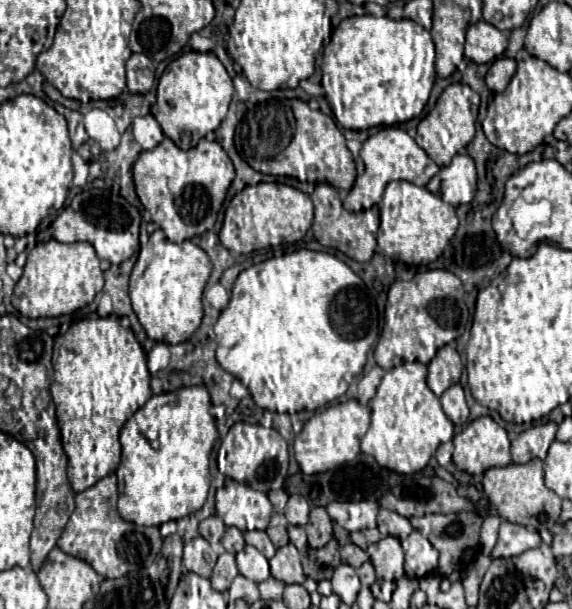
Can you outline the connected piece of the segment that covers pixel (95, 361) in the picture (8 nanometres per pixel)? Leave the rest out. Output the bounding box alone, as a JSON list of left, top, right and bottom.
[50,313,152,492]

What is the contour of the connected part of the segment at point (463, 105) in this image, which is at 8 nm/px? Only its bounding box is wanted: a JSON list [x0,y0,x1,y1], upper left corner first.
[416,84,480,166]

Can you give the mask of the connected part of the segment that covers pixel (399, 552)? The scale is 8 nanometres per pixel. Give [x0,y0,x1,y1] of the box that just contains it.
[368,536,404,582]

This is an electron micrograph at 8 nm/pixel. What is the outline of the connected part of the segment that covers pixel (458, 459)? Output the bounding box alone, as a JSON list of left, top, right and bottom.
[452,416,510,474]

